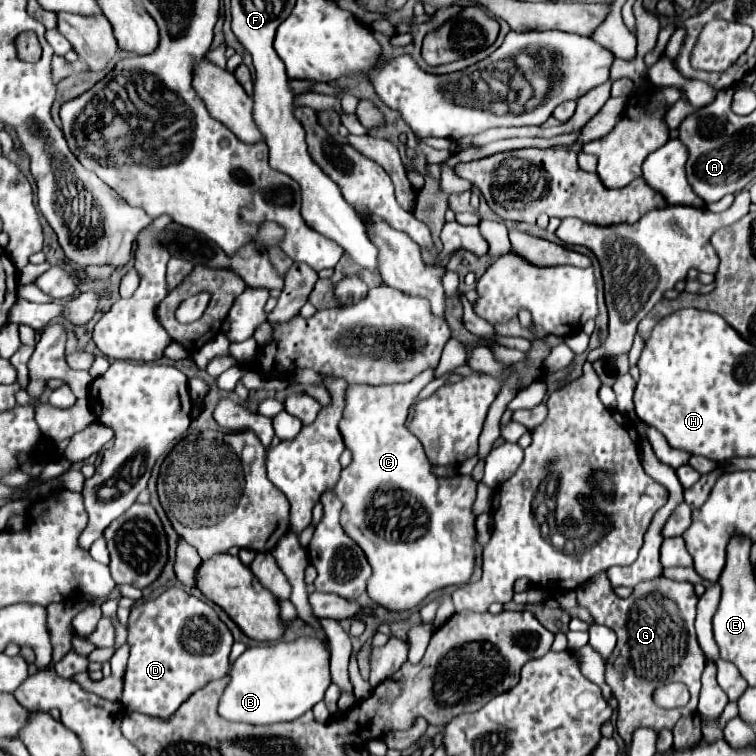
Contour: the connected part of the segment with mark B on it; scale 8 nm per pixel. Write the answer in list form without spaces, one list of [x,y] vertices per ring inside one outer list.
[[[301,637],[291,643],[249,647],[231,669],[231,681],[225,687],[217,713],[223,719],[249,725],[273,725],[293,721],[319,703],[325,695],[329,677],[329,653],[325,643],[315,637]]]

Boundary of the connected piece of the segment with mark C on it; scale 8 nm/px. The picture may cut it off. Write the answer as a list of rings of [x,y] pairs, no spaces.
[[[425,369],[409,383],[379,387],[351,385],[345,395],[345,411],[339,423],[345,447],[353,453],[351,465],[341,471],[341,479],[335,485],[335,493],[343,501],[341,525],[345,533],[365,551],[373,567],[373,575],[367,581],[369,597],[393,611],[417,607],[431,591],[469,583],[475,569],[473,503],[477,497],[477,483],[471,475],[455,475],[449,479],[435,477],[423,445],[405,427],[409,407],[417,399],[419,391],[433,381],[433,375],[435,369]]]

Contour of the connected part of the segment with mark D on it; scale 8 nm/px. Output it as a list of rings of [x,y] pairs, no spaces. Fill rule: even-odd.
[[[167,589],[157,599],[133,607],[127,633],[131,653],[121,697],[127,711],[169,719],[189,695],[229,673],[231,631],[213,607],[183,589]]]

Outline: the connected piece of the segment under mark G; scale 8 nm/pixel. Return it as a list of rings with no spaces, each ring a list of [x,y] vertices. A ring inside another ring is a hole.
[[[601,571],[601,575],[593,575],[589,583],[577,587],[577,601],[593,615],[595,623],[607,625],[617,633],[617,647],[607,661],[605,681],[619,703],[617,733],[625,741],[625,755],[631,751],[631,737],[635,729],[651,727],[661,733],[661,729],[673,729],[675,721],[697,711],[705,657],[695,635],[695,607],[699,597],[691,583],[659,577],[639,583],[629,599],[621,599],[611,589],[607,573]],[[675,681],[689,687],[691,701],[681,709],[659,707],[653,701],[655,689]]]

